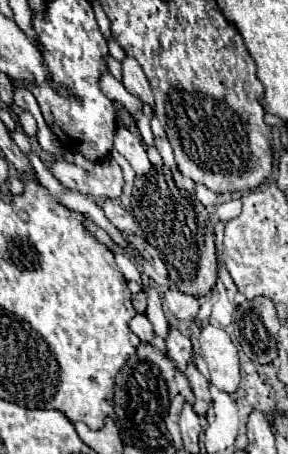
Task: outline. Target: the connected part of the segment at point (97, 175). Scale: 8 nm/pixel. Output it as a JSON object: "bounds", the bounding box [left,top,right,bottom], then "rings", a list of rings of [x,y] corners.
{"bounds":[49,156,123,198],"rings":[[[107,156],[107,160],[99,160],[95,170],[87,172],[69,162],[53,162],[49,166],[51,174],[69,190],[77,190],[89,196],[103,196],[103,198],[119,198],[123,188],[123,170],[121,166]]]}

